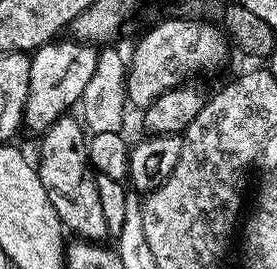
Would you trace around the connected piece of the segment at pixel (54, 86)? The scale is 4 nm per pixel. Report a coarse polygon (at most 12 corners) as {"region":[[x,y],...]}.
{"region":[[56,38],[30,53],[23,124],[36,134],[80,103],[94,43]]}

